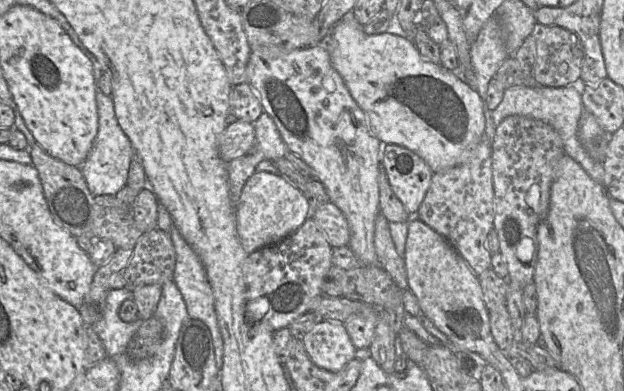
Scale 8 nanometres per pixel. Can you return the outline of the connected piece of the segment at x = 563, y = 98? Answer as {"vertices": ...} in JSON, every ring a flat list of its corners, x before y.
{"vertices":[[511,86,506,88,501,103,491,111,495,127,507,117,513,115,528,116,550,125,560,136,566,155,574,159,596,182,603,185,603,164,595,160,584,148,578,135,579,119,584,111,582,94,576,86,547,87,547,86]]}

